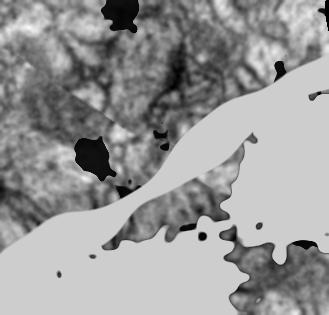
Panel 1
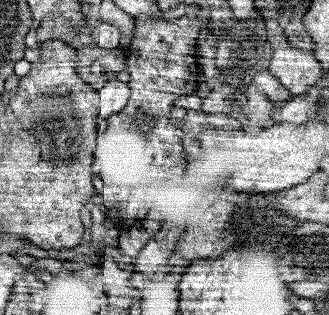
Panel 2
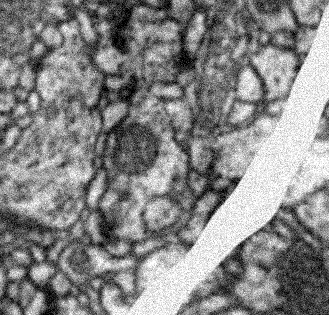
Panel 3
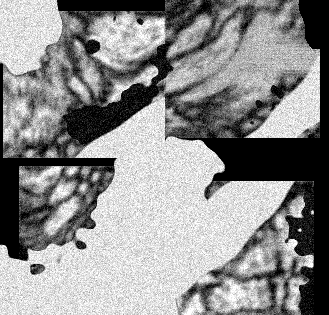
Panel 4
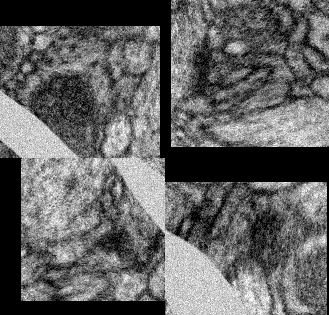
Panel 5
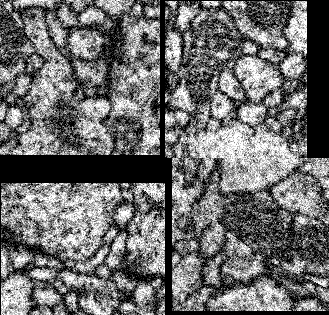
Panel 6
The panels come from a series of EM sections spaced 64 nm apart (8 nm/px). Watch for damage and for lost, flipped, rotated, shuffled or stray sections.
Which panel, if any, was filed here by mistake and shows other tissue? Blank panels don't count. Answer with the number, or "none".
4

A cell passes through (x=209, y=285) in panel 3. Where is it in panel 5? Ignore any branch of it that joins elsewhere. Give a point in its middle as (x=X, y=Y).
(x=158, y=284)

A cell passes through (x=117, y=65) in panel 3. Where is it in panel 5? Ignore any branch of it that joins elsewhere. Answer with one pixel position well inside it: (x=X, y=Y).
(x=139, y=56)

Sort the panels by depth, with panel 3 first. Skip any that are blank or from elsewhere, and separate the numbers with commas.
3, 6, 2, 1, 5

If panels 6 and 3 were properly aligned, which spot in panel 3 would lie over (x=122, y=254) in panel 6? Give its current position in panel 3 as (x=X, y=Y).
(x=97, y=222)

